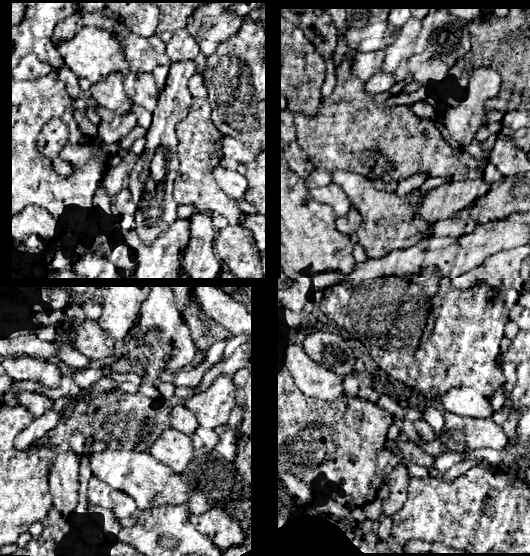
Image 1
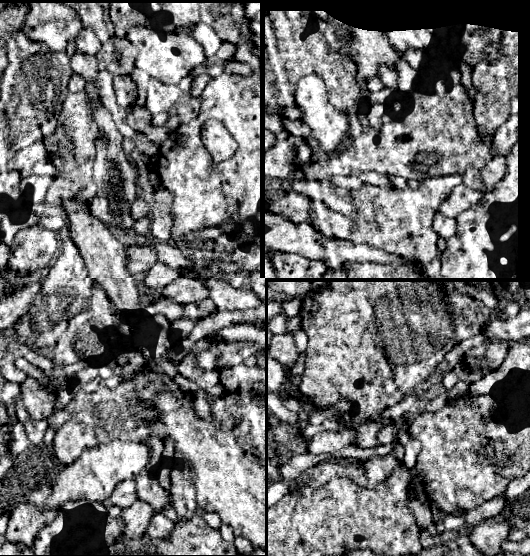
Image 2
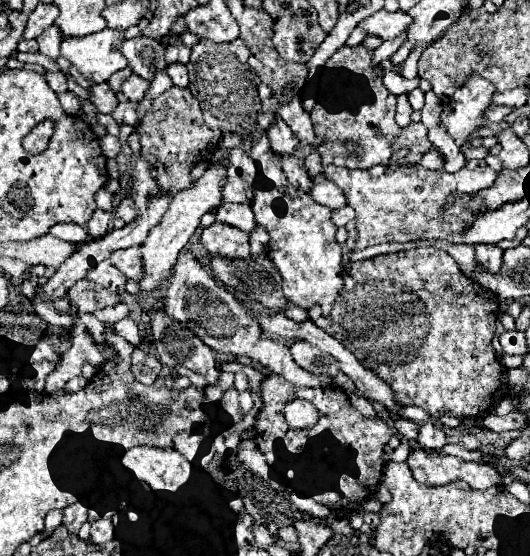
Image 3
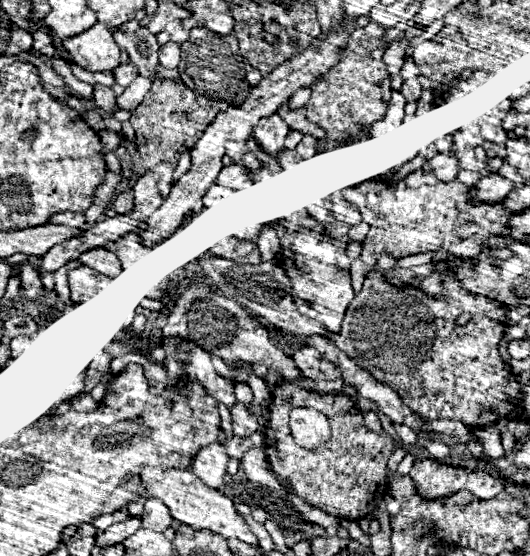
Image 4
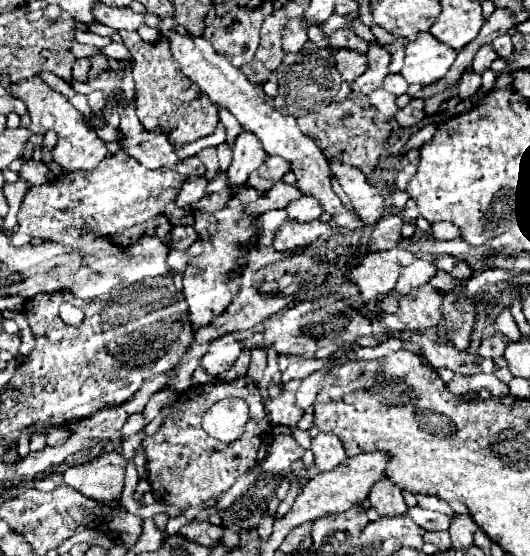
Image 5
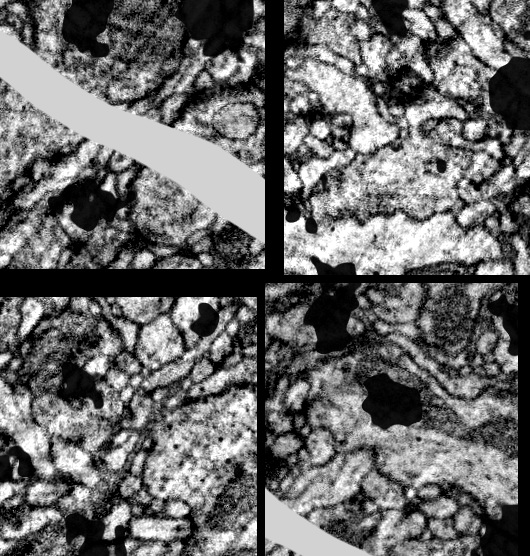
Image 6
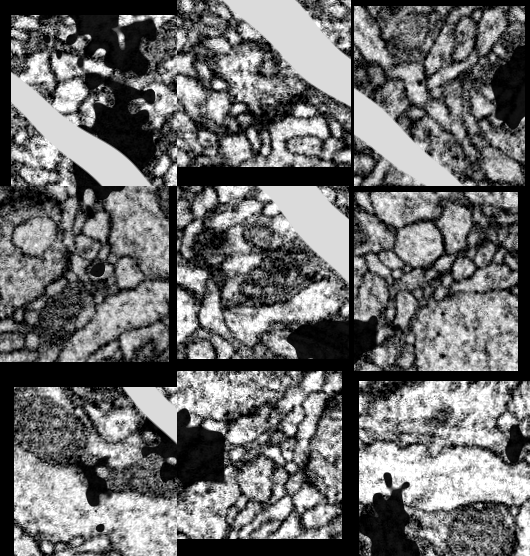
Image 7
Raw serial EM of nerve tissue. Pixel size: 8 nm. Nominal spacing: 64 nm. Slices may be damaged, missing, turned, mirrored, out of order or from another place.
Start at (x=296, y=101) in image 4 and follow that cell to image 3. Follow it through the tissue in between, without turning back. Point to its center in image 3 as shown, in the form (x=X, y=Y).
(x=356, y=4)

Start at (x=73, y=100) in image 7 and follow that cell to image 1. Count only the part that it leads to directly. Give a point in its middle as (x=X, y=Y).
(x=98, y=271)

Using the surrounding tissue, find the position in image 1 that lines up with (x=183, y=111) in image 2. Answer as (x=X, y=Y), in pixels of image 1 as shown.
(x=86, y=110)

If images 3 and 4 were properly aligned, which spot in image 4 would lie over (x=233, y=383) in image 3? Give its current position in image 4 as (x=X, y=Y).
(x=238, y=390)

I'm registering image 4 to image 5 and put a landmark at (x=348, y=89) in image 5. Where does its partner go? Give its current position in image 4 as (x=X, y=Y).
(x=173, y=76)

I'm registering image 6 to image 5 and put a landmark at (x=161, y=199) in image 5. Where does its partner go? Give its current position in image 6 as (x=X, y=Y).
(x=458, y=176)

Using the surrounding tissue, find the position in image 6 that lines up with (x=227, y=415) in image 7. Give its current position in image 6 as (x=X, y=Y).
(x=58, y=155)

